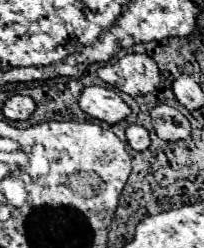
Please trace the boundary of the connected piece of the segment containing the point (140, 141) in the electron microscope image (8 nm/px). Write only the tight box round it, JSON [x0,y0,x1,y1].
[125,124,149,150]

